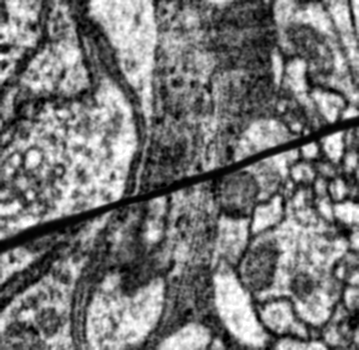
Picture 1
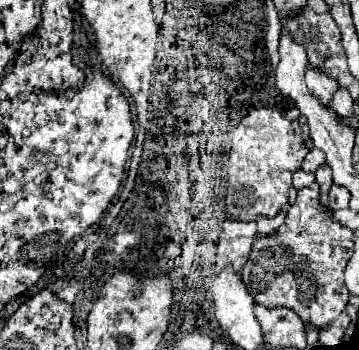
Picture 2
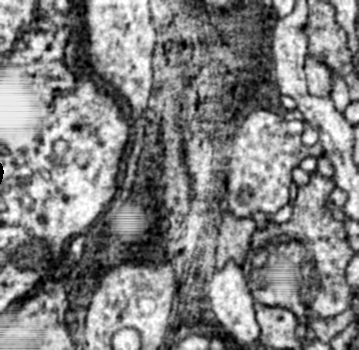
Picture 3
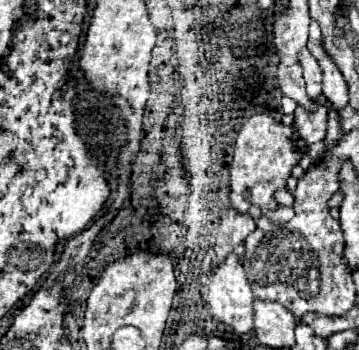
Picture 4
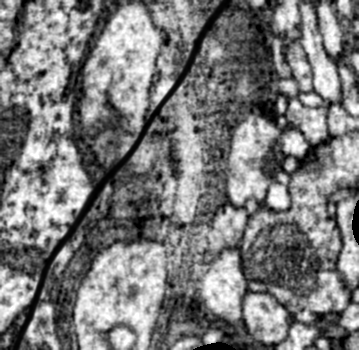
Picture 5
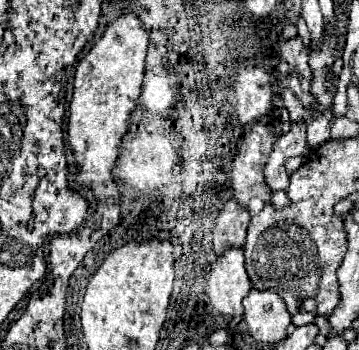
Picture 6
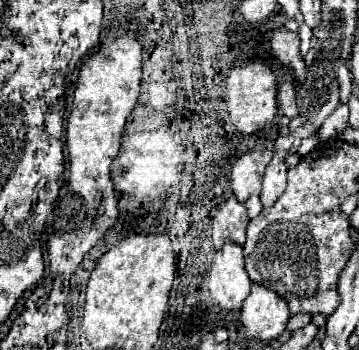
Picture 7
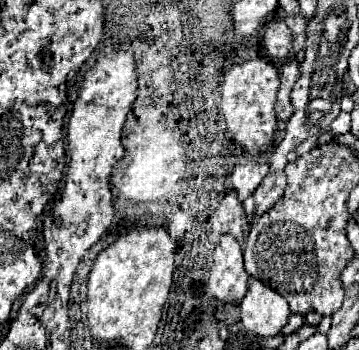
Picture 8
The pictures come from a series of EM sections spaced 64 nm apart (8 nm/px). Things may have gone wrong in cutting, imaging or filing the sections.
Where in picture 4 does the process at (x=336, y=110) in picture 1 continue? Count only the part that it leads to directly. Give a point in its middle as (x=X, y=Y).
(x=314, y=77)

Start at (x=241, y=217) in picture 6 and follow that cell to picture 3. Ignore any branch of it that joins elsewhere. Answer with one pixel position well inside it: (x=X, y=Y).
(x=232, y=242)

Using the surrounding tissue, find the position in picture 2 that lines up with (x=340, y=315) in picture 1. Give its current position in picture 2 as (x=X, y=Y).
(x=342, y=322)

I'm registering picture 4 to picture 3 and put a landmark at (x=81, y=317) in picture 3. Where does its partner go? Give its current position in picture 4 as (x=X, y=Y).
(x=81, y=317)

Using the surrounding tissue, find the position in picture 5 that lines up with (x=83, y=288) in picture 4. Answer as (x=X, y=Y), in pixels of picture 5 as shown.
(x=74, y=283)

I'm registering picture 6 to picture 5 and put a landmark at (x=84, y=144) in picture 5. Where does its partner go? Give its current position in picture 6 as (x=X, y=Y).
(x=76, y=140)

